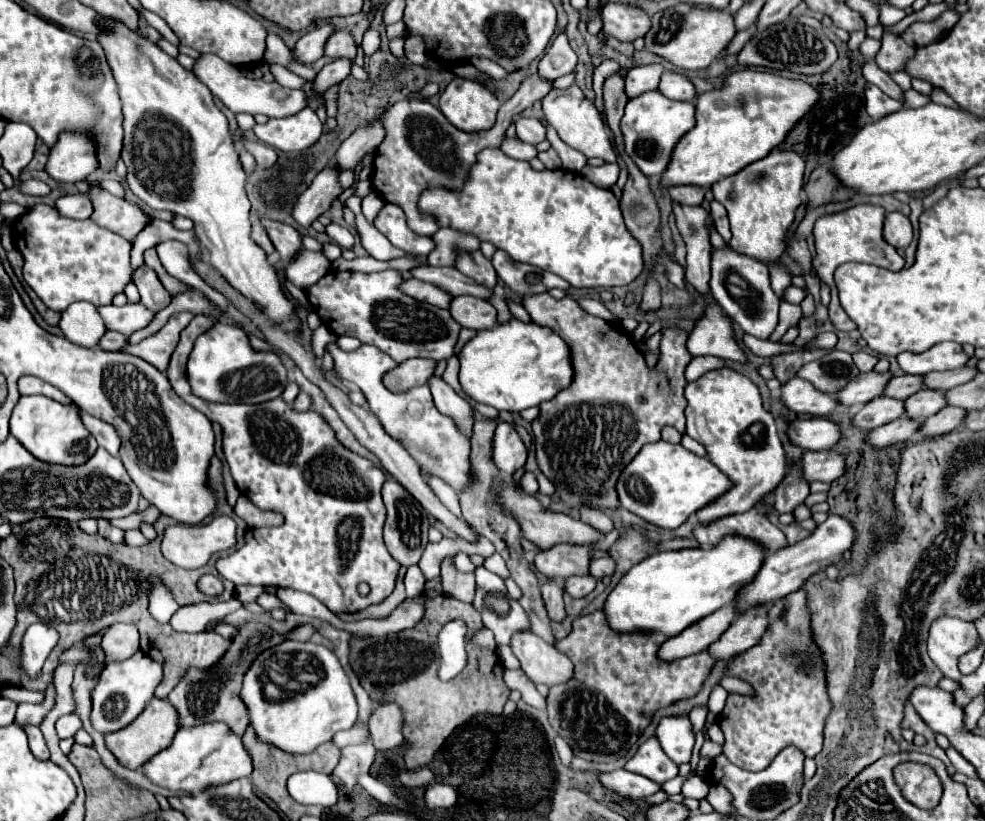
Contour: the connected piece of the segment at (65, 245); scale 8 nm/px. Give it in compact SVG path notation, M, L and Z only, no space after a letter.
M39 203L29 213L13 221L11 233L13 243L25 259L25 281L53 311L63 311L75 301L89 301L97 307L109 305L111 299L131 281L131 243L121 235L99 227L91 219L69 219L59 215L51 205Z

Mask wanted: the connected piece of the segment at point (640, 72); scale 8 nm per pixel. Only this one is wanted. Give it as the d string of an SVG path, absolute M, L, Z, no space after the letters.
M651 63L651 65L643 65L643 67L633 67L627 73L627 79L625 79L625 91L629 93L629 97L637 97L637 95L641 95L645 91L657 89L663 71L665 69L659 63Z

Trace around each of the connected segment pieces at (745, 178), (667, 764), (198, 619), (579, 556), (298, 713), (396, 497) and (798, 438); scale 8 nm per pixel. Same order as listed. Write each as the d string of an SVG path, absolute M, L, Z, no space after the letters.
M775 149L765 159L751 163L743 171L711 185L715 199L727 209L727 217L729 217L731 233L733 233L733 239L729 245L743 255L749 255L753 259L773 265L769 267L771 287L781 299L781 309L779 309L779 323L769 337L771 341L779 341L785 335L785 331L789 327L795 327L801 319L801 307L791 305L783 299L785 289L791 285L791 273L787 267L781 265L779 257L787 249L785 237L787 237L791 223L795 221L795 209L801 203L799 191L803 187L803 169L805 169L805 163L797 153Z
M655 737L647 739L637 753L631 757L631 761L625 763L625 769L631 773L639 773L643 777L649 777L655 783L665 783L673 777L677 777L677 765L669 761L665 751L661 749L659 741Z
M235 597L229 601L217 601L217 603L197 603L189 607L181 607L173 617L171 617L171 627L175 631L187 631L187 633L197 633L205 631L205 625L211 619L225 617L227 613L232 613L242 607L242 603Z
M555 545L535 557L539 573L551 579L567 579L571 575L589 575L589 547L585 545Z
M283 641L281 645L261 653L261 657L257 657L257 661L249 667L249 673L245 673L241 699L249 705L251 725L259 739L277 745L287 753L311 753L321 743L331 741L337 731L351 729L357 721L357 701L337 655L325 645L315 645L311 641Z
M387 477L383 485L383 503L387 509L387 521L385 521L385 545L393 559L397 559L403 567L415 565L421 559L421 553L427 545L427 529L429 529L429 515L421 507L421 503L403 487L399 485L393 477Z
M813 417L793 421L789 425L789 437L795 445L803 445L807 451L833 449L841 439L841 427L827 417Z

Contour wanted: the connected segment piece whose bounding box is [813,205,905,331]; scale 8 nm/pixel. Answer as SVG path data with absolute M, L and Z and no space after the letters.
M855 205L851 209L839 211L839 213L819 217L815 227L813 227L815 249L817 249L817 259L813 259L813 267L819 275L819 279L825 285L829 285L829 289L831 289L829 317L839 331L853 331L853 329L857 329L857 325L849 319L849 315L837 303L837 291L835 291L835 283L833 283L835 269L841 263L847 263L847 261L871 263L871 265L877 265L877 267L883 267L883 269L889 269L889 271L899 271L905 265L905 259L891 245L885 245L885 241L881 237L883 219L885 219L885 209L883 207L879 207L879 205Z

